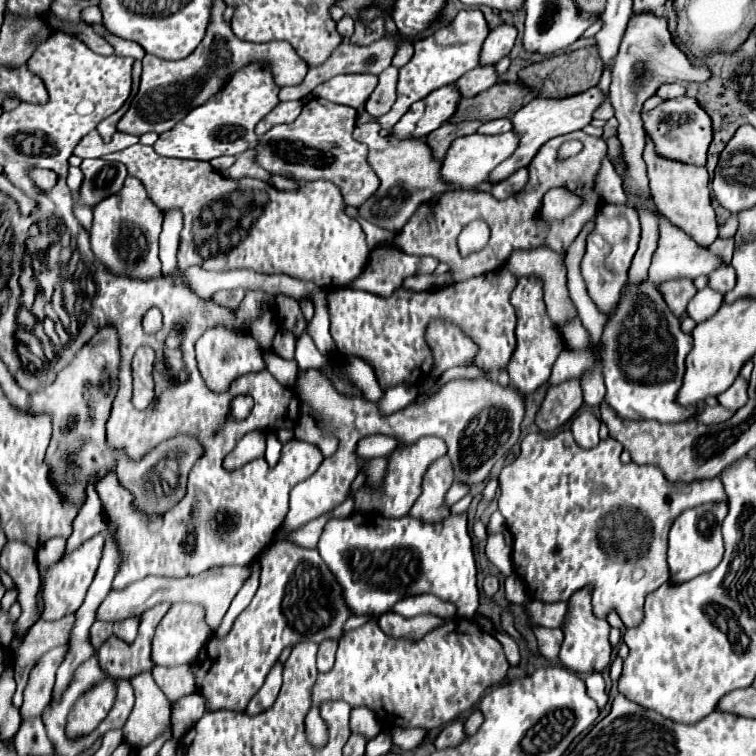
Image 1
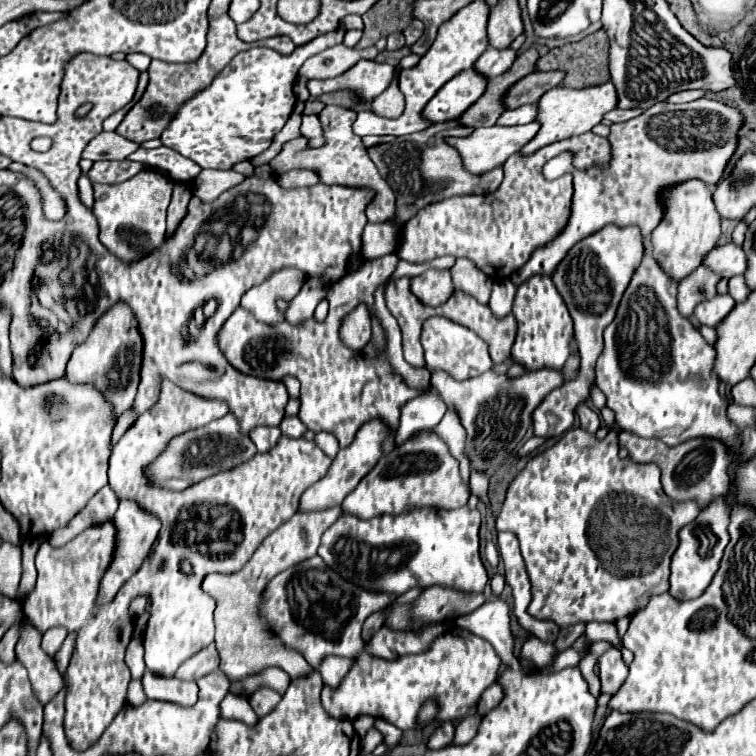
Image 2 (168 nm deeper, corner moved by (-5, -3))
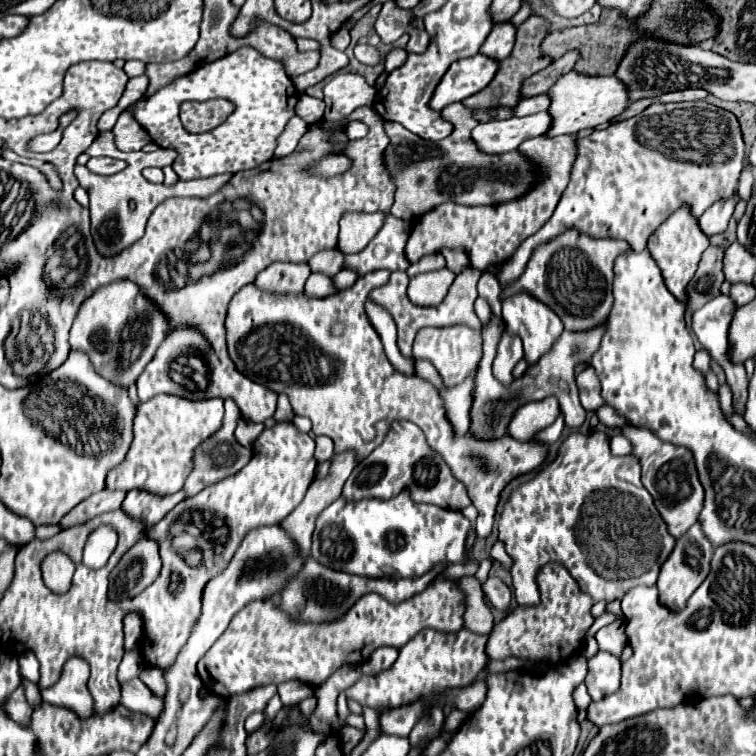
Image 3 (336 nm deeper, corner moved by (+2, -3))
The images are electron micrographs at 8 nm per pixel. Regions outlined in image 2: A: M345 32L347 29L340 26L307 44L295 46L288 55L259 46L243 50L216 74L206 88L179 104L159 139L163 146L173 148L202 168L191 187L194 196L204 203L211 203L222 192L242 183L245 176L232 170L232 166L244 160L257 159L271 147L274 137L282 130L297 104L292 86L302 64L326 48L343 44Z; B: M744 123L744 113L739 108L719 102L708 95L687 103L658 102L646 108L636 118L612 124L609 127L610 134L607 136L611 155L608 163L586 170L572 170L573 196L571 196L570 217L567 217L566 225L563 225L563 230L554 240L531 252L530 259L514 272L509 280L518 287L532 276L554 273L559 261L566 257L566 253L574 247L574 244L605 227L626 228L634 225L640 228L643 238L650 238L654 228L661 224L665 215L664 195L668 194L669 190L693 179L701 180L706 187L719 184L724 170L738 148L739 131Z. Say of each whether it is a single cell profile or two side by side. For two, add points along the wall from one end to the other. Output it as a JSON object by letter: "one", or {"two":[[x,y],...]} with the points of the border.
{"A":{"two":[[202,169],[217,169],[231,169]]},"B":"one"}

